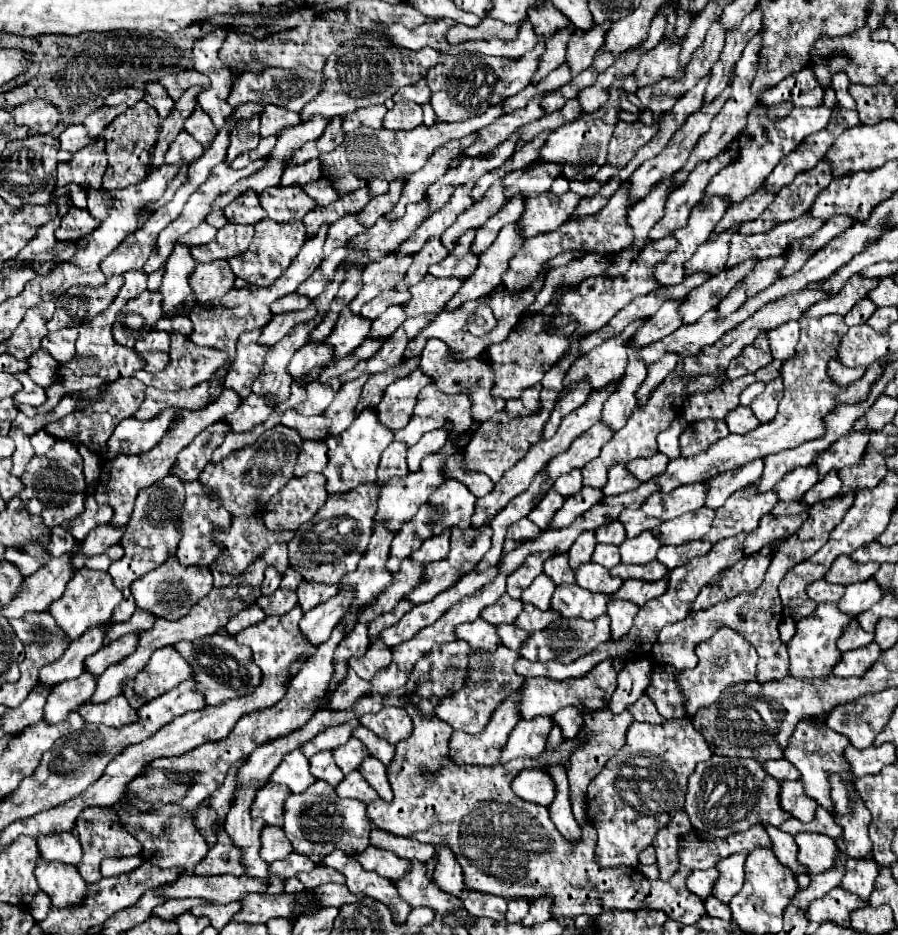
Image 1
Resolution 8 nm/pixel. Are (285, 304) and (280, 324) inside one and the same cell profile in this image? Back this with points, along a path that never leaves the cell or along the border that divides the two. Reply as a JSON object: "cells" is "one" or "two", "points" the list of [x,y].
{"cells":"two","points":[[274,316],[290,313],[293,311],[304,311],[306,308],[309,308],[310,304]]}

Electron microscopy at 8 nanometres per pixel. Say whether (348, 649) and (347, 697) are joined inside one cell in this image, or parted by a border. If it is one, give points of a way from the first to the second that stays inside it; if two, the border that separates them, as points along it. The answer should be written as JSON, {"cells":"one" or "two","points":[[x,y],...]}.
{"cells":"two","points":[[330,692],[333,692],[334,688],[337,688],[338,684],[341,684],[342,680],[346,679],[347,672],[350,668]]}

